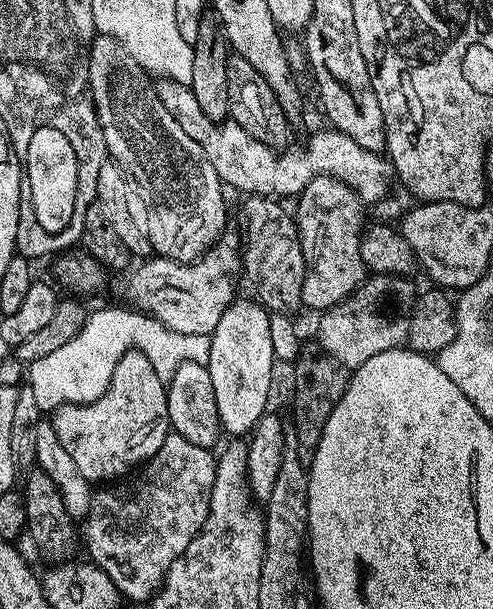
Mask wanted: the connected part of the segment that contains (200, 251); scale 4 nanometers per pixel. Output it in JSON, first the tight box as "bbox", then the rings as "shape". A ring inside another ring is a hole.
{"bbox":[89,34,226,263],"shape":[[[98,34],[92,44],[96,48],[93,64],[89,66],[89,92],[103,131],[106,154],[123,171],[126,188],[142,208],[145,217],[145,232],[158,256],[179,263],[192,263],[201,258],[226,230],[225,195],[221,178],[215,173],[211,161],[183,133],[179,121],[159,101],[154,80],[142,69],[139,61],[115,41],[115,37]]]}

